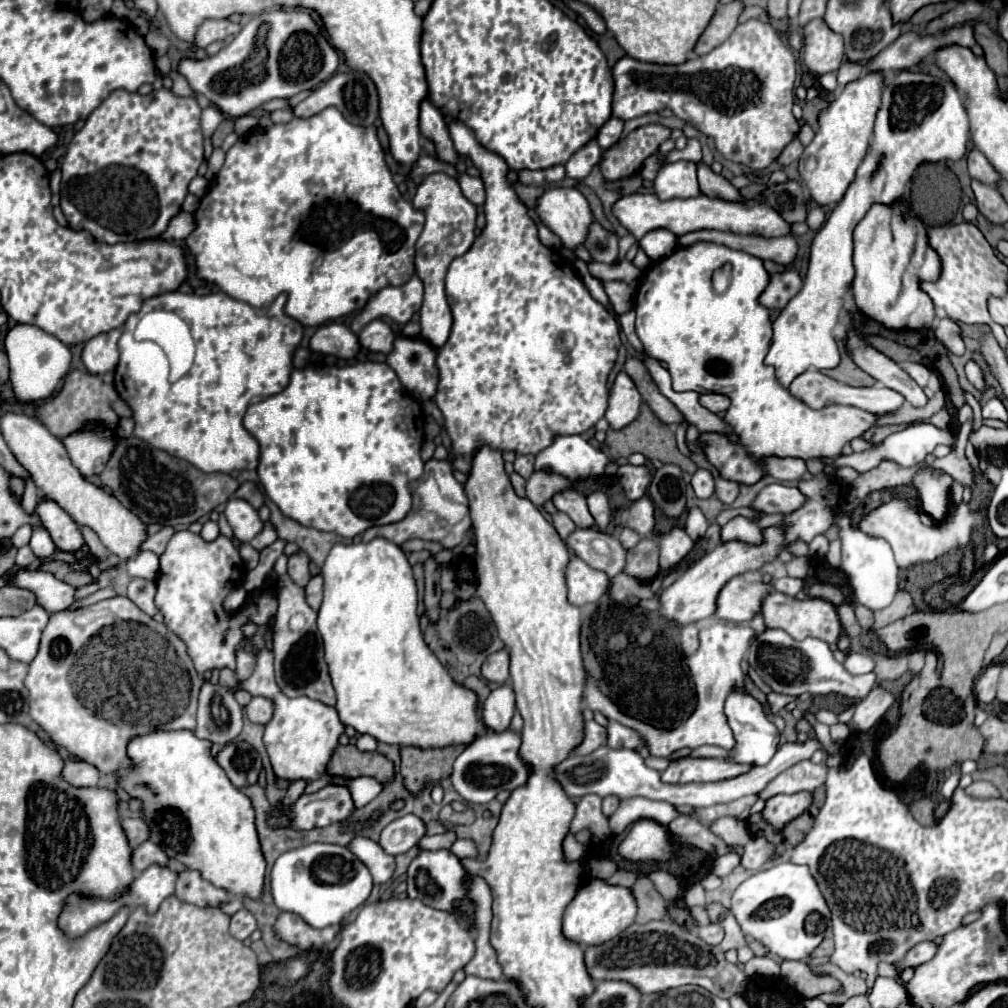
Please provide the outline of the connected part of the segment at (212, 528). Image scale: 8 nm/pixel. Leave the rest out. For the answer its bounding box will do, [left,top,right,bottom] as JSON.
[200,521,220,541]

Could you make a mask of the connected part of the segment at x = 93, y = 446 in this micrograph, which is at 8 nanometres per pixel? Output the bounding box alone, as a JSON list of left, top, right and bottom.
[62,419,134,479]

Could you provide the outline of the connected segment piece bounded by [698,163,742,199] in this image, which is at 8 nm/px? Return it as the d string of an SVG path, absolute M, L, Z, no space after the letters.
M698 163L698 185L704 195L718 195L720 199L742 199L732 183L728 183L722 175L716 175L708 165Z

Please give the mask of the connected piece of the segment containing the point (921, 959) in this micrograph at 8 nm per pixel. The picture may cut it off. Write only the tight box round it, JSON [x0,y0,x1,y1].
[894,941,936,987]

